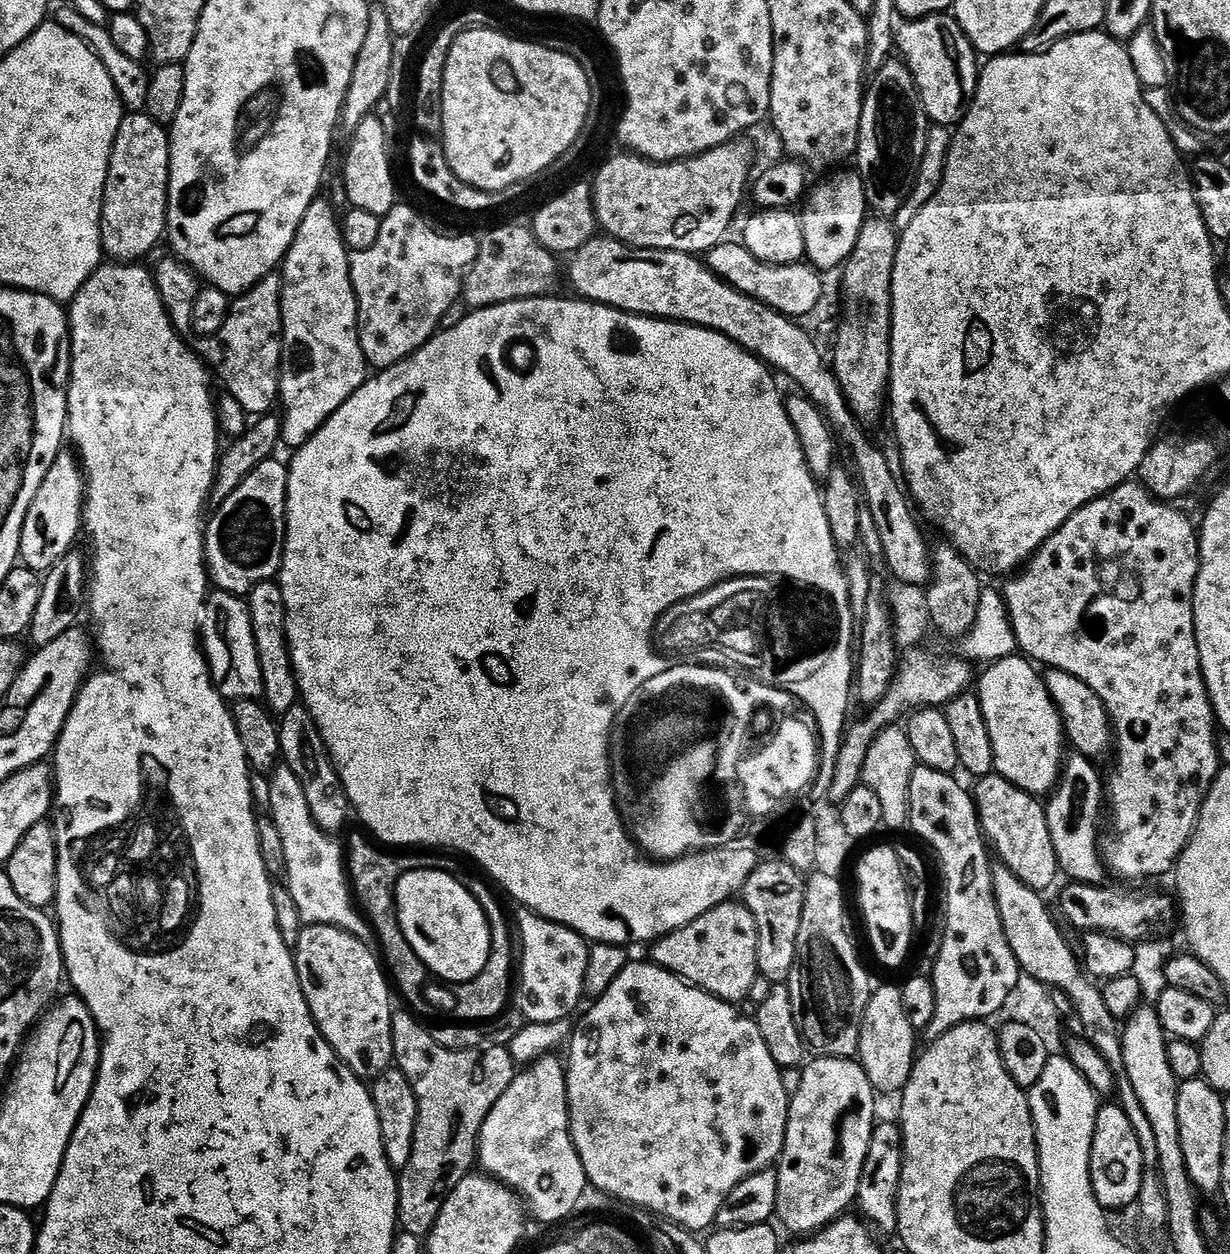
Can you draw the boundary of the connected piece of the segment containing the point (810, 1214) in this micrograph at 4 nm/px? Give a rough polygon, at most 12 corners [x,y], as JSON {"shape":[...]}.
{"shape":[[816,1056],[790,1096],[775,1219],[856,1204],[878,1123],[859,1059]]}

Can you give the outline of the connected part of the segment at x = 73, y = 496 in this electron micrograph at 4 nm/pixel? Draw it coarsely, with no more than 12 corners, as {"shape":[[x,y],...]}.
{"shape":[[71,451],[50,466],[26,518],[26,544],[56,534],[64,556],[81,535],[86,481]]}

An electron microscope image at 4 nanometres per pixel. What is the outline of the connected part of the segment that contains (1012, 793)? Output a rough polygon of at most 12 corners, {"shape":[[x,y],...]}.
{"shape":[[999,774],[975,784],[991,851],[1038,893],[1058,877],[1045,805]]}

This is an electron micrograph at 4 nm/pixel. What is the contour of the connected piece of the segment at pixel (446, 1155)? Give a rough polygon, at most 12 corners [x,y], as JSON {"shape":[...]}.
{"shape":[[392,1013],[416,1095],[398,1224],[424,1238],[518,1065]]}

